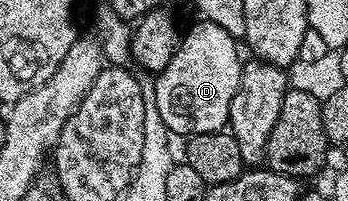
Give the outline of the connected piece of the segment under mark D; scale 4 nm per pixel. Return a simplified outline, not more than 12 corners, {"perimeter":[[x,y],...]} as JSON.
{"perimeter":[[205,20],[154,78],[171,135],[230,121],[244,61]]}

